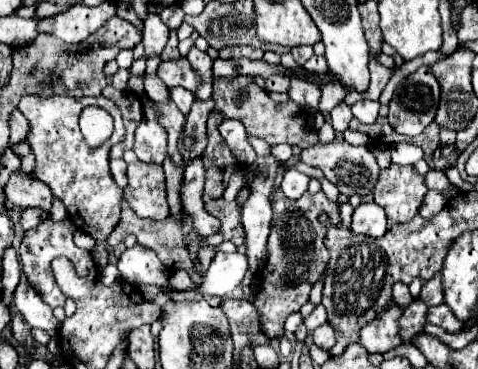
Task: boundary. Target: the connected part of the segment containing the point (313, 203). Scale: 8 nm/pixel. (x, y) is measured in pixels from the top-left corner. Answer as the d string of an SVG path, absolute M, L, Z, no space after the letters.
M277 188L273 194L273 208L275 212L279 210L279 216L273 216L271 222L271 234L267 240L267 264L259 270L261 286L253 298L253 304L261 314L263 330L269 338L277 338L283 334L285 318L297 312L309 300L311 286L319 280L329 262L329 252L323 244L325 228L319 222L319 214L325 210L331 216L333 224L341 222L337 204L327 200L323 192L317 192L313 196L305 192L295 202Z

